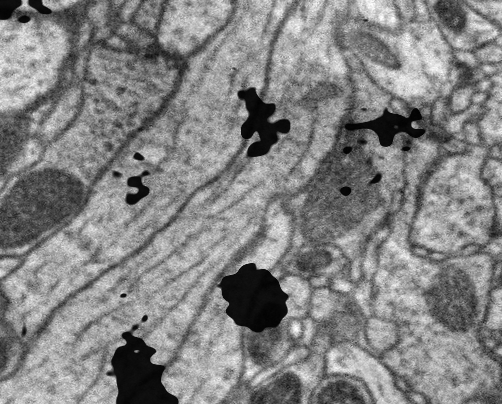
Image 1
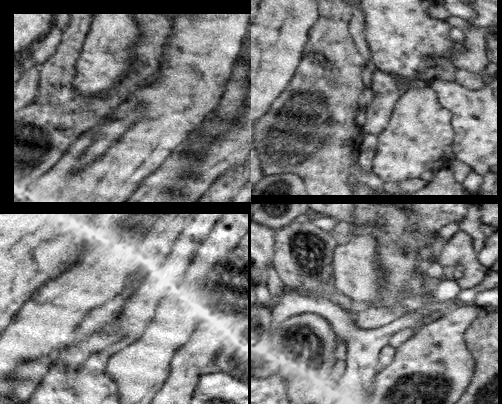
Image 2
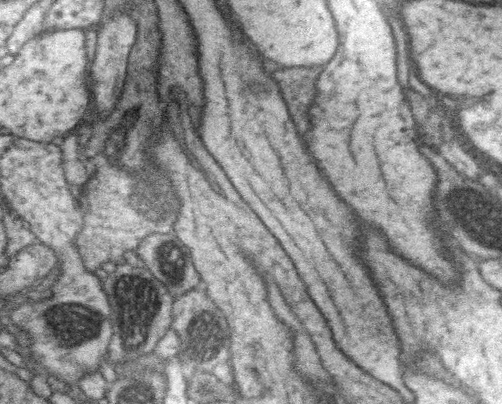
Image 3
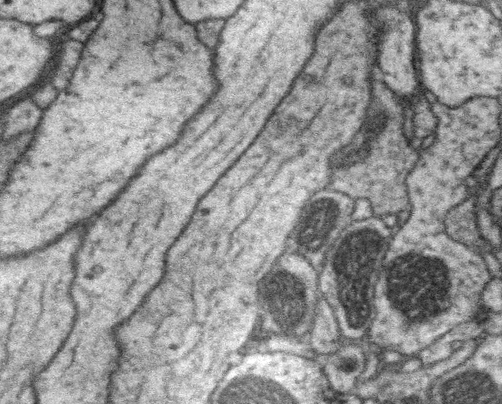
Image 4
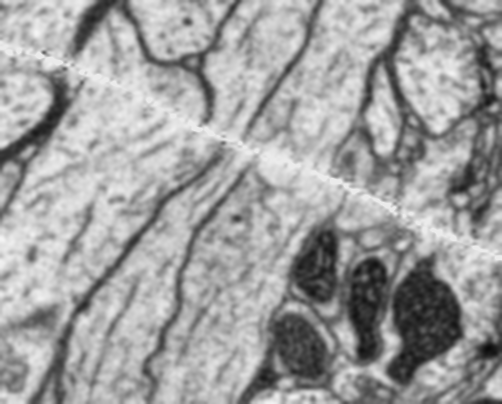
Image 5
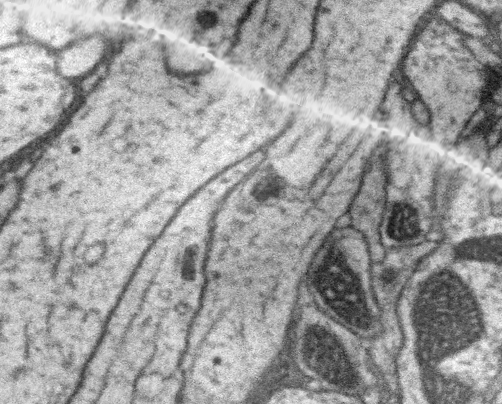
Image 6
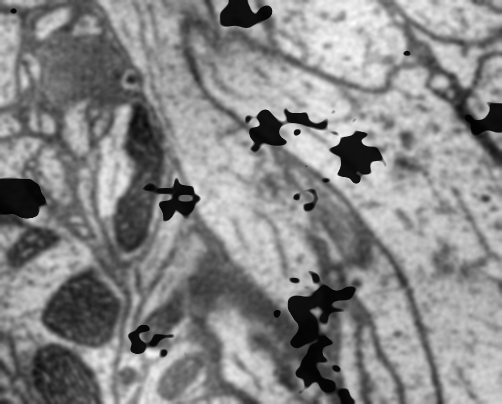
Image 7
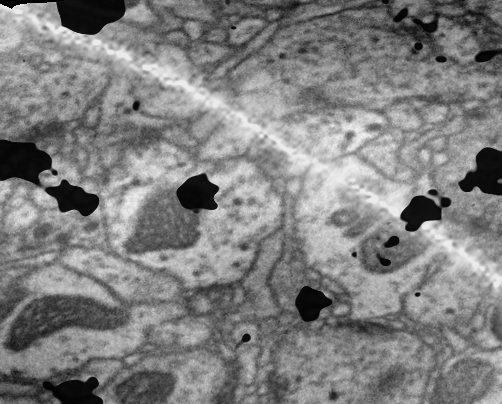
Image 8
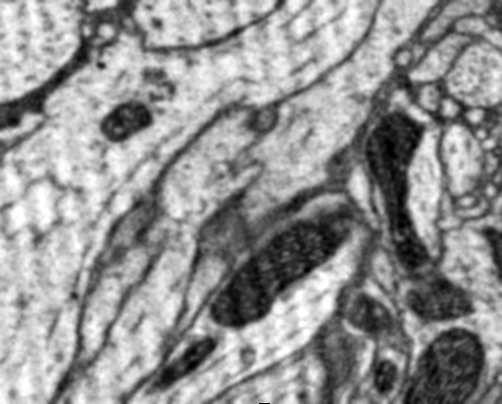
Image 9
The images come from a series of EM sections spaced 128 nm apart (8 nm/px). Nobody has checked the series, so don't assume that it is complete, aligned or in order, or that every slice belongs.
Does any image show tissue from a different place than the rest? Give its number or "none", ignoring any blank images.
8

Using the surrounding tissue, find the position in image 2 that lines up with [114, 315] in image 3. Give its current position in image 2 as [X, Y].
[336, 270]

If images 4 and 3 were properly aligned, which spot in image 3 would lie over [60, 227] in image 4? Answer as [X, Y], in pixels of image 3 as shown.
[426, 290]

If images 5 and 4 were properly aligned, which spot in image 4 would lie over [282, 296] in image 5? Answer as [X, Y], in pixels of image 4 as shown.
[280, 264]

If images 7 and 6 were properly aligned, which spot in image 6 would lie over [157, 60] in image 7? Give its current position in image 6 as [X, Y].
[367, 61]

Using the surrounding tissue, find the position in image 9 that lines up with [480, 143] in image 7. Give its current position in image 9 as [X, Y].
[59, 82]

